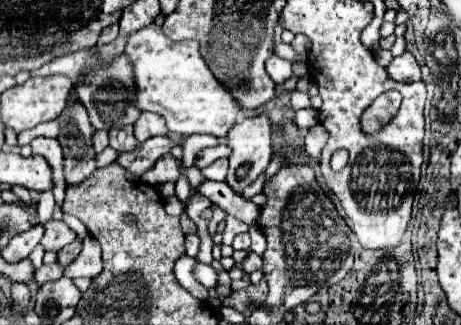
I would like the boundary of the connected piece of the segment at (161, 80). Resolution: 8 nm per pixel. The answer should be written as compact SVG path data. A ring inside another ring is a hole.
M158 25L144 27L130 35L126 53L134 63L136 87L138 87L138 109L152 111L166 119L170 131L180 135L208 133L214 137L226 137L228 131L244 115L244 107L232 97L230 89L220 83L208 69L200 55L196 41L172 41Z

